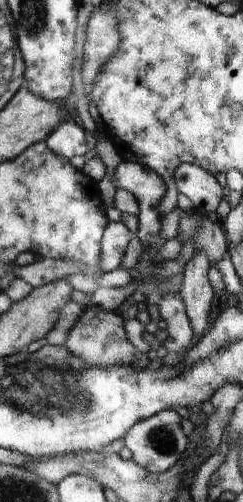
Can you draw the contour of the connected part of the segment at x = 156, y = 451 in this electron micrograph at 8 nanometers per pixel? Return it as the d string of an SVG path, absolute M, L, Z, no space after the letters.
M165 409L159 411L156 415L136 423L125 440L122 440L122 446L128 448L132 454L132 459L149 472L160 473L171 469L187 450L187 438L181 430L182 417L177 414L175 409Z

